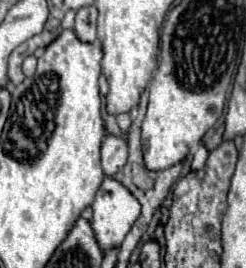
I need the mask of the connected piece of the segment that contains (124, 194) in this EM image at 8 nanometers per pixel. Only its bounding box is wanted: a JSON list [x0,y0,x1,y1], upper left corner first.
[92,176,140,250]

